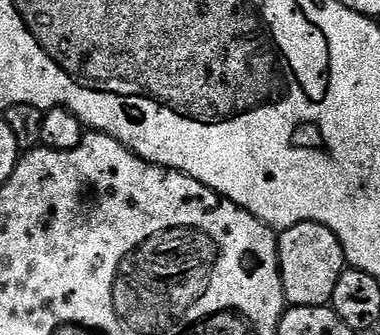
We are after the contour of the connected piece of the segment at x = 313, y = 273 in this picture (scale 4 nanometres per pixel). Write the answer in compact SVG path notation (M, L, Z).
M304 221L295 227L280 230L277 239L277 258L286 302L290 306L319 307L329 305L335 295L335 283L347 267L345 252L335 235L326 225Z

